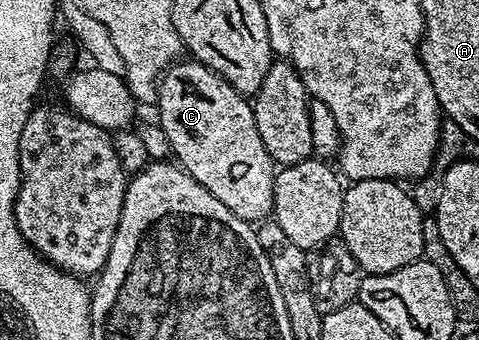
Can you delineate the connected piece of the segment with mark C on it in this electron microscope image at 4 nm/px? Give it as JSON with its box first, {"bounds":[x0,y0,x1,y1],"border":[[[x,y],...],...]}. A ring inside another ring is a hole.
{"bounds":[156,58,276,222],"border":[[[186,58],[175,63],[165,73],[158,88],[156,107],[156,123],[162,128],[170,144],[173,159],[182,171],[190,175],[200,186],[204,186],[208,194],[224,202],[224,206],[228,206],[228,210],[232,210],[236,218],[247,222],[261,222],[273,213],[276,165],[270,159],[268,150],[264,150],[264,142],[260,142],[254,106],[247,97],[235,90],[223,76],[217,76],[211,68],[205,68],[193,58]]]}

